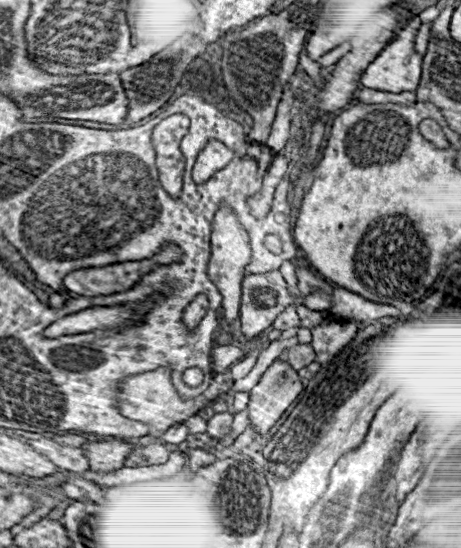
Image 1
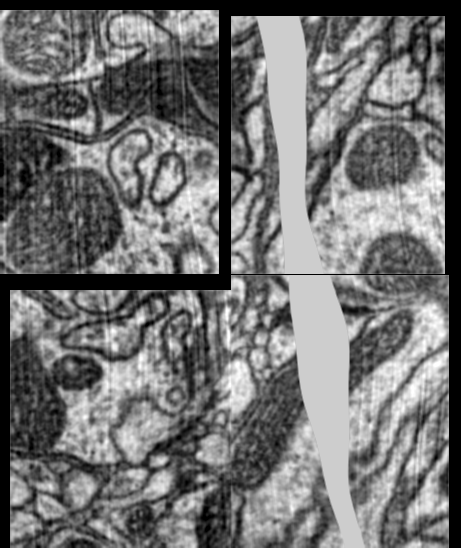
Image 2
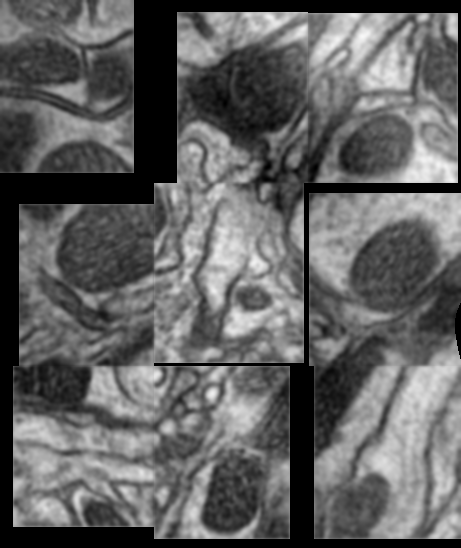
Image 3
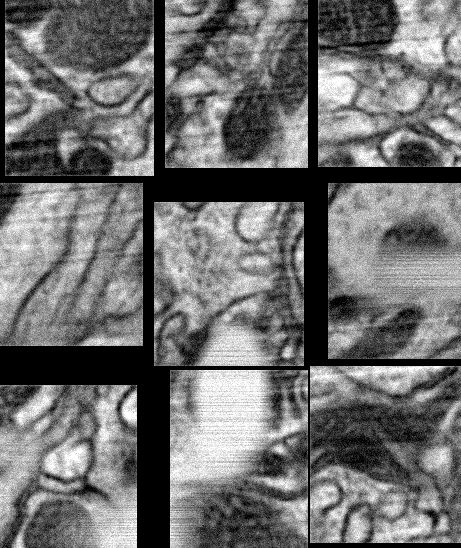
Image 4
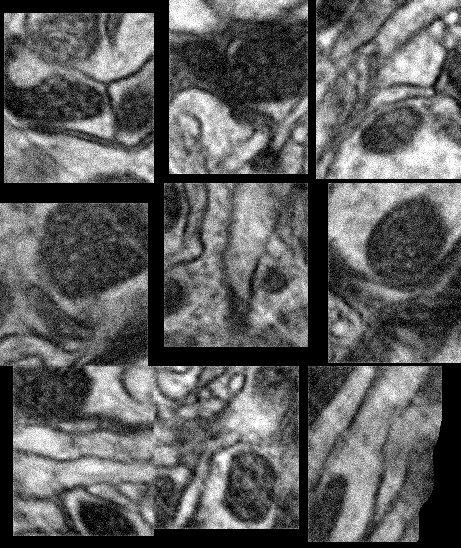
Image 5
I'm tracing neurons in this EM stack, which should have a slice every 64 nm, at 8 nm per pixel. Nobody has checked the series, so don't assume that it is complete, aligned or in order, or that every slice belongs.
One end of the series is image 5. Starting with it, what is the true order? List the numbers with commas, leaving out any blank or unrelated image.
5, 3, 1, 2, 4

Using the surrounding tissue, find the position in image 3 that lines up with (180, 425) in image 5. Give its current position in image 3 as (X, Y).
(158, 442)

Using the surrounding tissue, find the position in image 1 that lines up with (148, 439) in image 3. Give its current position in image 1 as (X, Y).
(138, 445)

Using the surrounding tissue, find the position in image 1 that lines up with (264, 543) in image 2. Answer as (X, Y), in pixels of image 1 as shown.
(287, 544)

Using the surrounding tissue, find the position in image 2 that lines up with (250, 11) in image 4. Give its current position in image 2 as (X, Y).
(230, 411)

